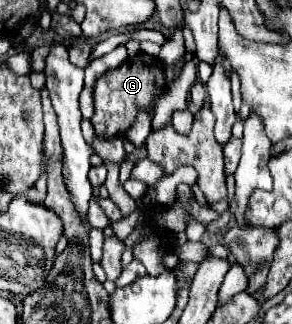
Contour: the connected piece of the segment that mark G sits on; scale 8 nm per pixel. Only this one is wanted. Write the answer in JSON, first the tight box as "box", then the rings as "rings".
{"box":[91,52,167,140],"rings":[[[143,52],[137,58],[127,60],[119,68],[113,68],[101,74],[99,80],[95,82],[95,92],[93,92],[95,114],[91,118],[91,124],[97,136],[107,138],[107,140],[117,138],[119,134],[125,134],[133,126],[141,110],[155,114],[157,102],[165,96],[165,86],[167,86],[167,78],[165,78],[165,70],[161,62]]]}

